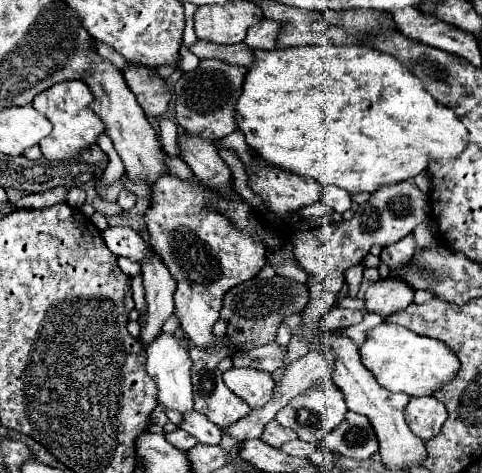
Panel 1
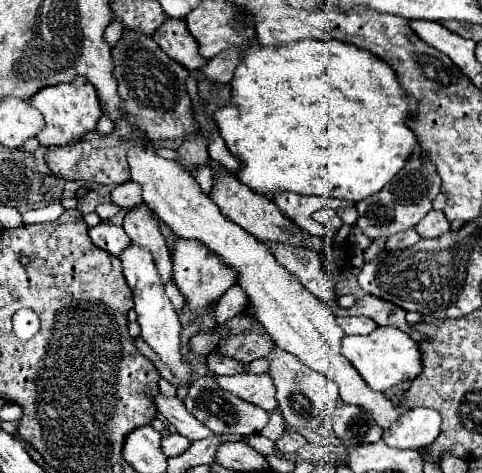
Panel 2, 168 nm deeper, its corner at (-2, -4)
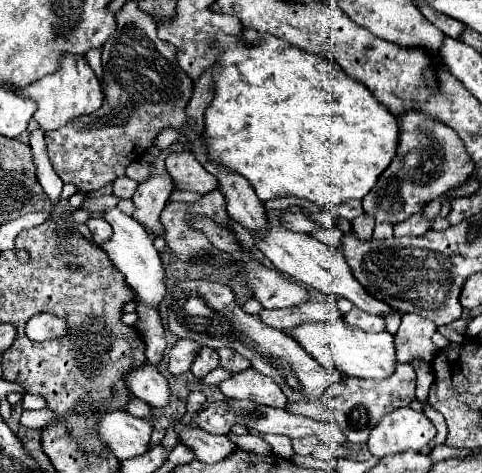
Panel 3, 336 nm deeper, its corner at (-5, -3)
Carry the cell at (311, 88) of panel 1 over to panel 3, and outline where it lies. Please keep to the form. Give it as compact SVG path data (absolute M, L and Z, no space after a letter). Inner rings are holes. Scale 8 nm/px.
M230 47L218 57L222 69L216 75L216 95L204 119L204 137L210 157L224 167L242 173L260 201L298 197L320 207L338 207L348 199L362 199L376 185L386 165L394 159L400 125L362 85L348 77L330 59L298 47Z

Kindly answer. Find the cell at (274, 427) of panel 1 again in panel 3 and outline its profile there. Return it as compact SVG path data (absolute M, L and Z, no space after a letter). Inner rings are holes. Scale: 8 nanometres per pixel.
M316 437L292 439L292 445L294 445L294 453L296 453L296 455L310 455L310 453L316 449L318 439L316 439Z

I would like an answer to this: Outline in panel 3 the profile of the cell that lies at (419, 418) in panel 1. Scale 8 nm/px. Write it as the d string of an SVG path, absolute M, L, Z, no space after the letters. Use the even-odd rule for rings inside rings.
M396 409L380 419L368 439L368 449L376 457L402 451L420 451L436 437L434 423L414 409Z

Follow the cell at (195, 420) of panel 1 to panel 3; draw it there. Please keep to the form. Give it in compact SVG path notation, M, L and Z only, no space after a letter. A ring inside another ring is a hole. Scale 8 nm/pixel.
M148 363L132 371L126 377L126 385L132 391L132 395L136 395L138 399L146 401L150 407L156 407L156 409L164 409L172 399L172 389L166 377Z

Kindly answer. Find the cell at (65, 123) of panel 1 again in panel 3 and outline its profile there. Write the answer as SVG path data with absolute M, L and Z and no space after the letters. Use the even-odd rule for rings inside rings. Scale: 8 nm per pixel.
M78 55L64 57L60 61L60 69L56 73L46 75L40 81L32 83L30 87L16 89L16 91L20 95L32 99L38 105L38 109L34 113L34 119L38 121L38 125L44 133L60 129L62 125L66 125L66 123L82 117L82 115L94 113L96 109L102 107L102 101L104 101L104 93L102 93L102 87L98 83L94 71L90 69L88 61L84 57L78 57Z

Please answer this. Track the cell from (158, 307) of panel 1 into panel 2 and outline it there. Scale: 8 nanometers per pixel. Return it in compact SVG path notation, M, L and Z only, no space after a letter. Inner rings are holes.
M145 202L131 208L125 214L123 230L135 244L147 246L151 250L151 254L155 258L155 266L157 266L163 282L167 282L171 278L171 254L169 254L169 250L165 246L165 238L159 230L159 220L155 220L155 216L151 216L151 210Z

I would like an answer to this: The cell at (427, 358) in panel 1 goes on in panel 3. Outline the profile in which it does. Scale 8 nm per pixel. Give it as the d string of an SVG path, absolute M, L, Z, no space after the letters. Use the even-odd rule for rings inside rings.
M342 319L328 323L302 323L286 331L294 337L322 367L338 369L350 377L358 379L386 379L396 369L396 335L388 331L366 333L360 329L348 327Z

